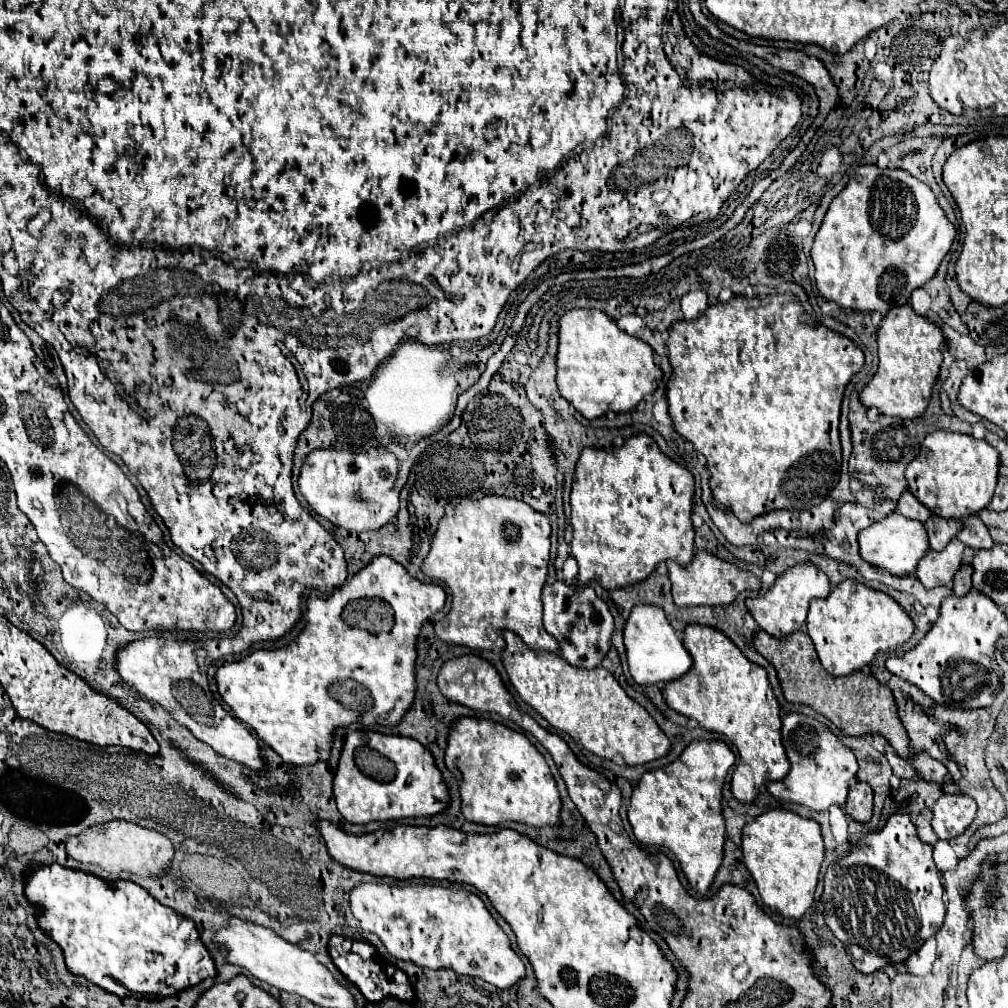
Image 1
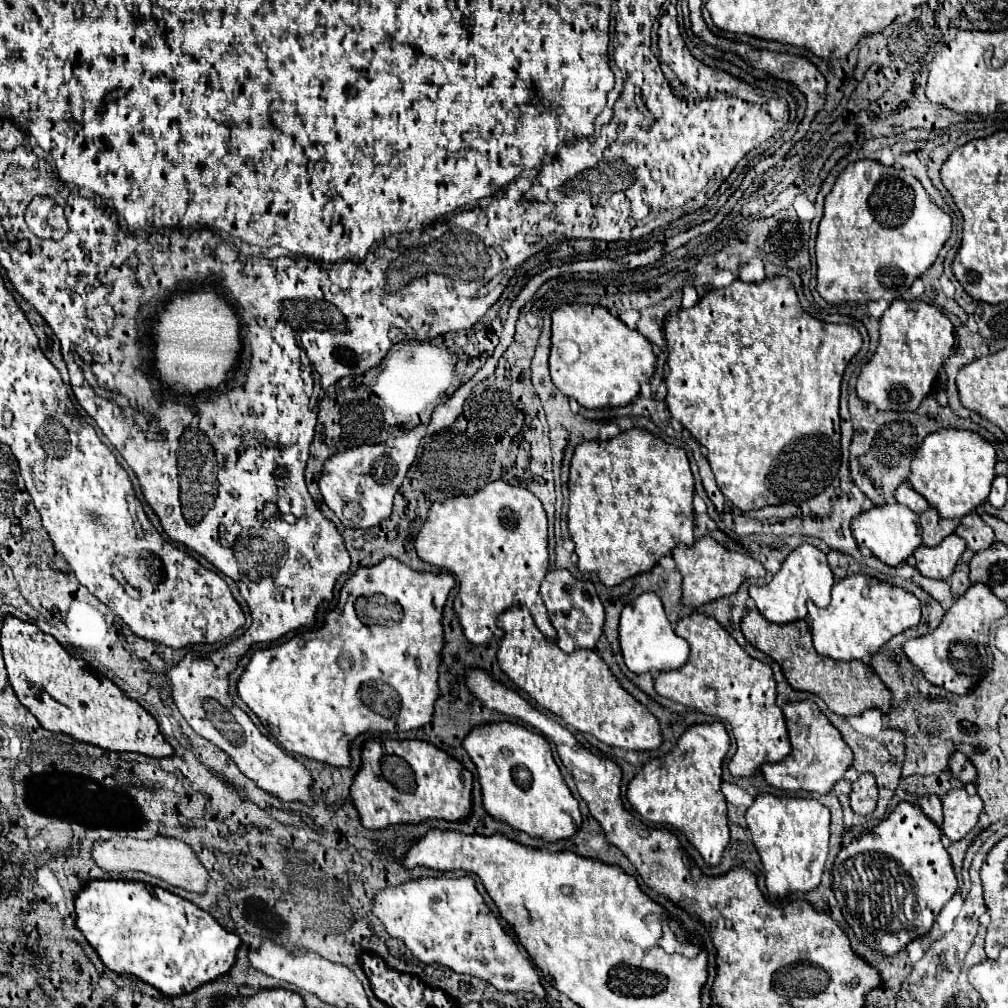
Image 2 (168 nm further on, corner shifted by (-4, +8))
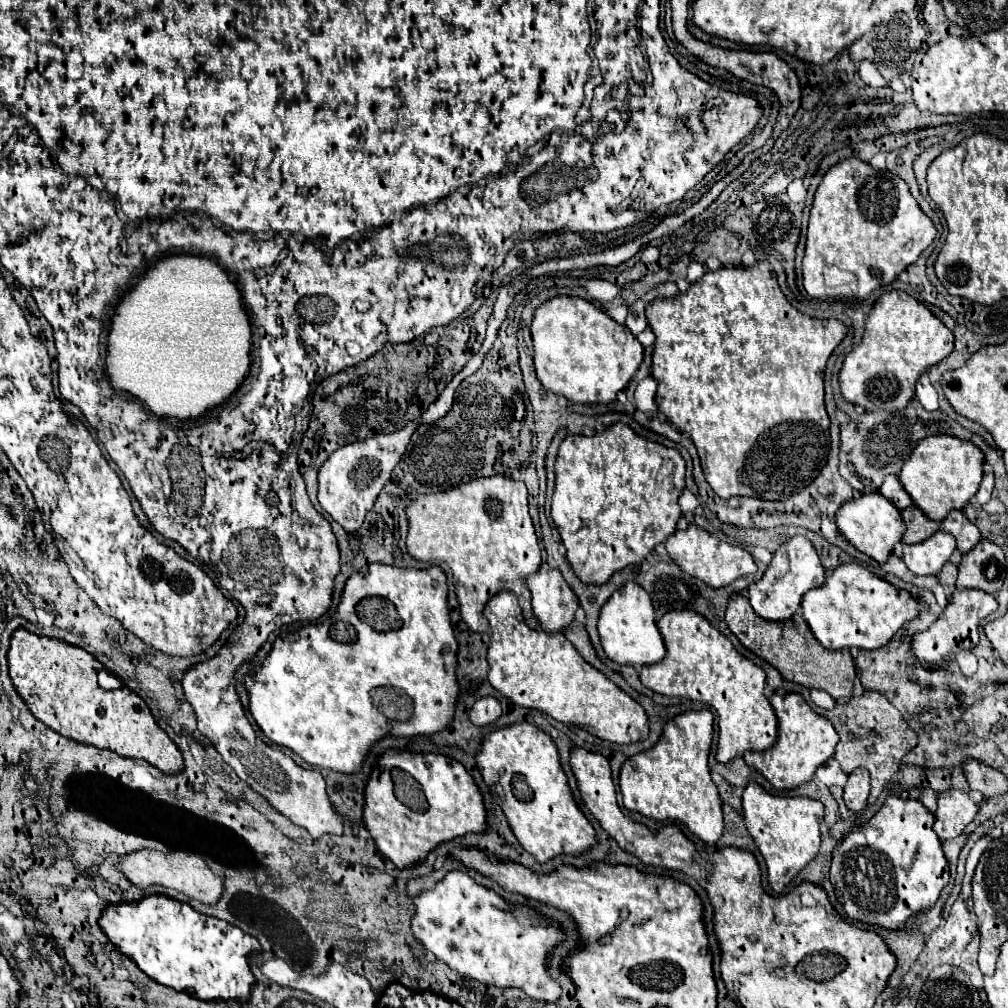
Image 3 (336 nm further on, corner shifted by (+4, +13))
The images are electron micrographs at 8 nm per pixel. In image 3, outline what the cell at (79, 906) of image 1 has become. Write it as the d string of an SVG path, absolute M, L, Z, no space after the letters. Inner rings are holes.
M150 895L140 903L120 903L106 907L100 927L118 951L126 953L136 965L160 985L188 993L202 1001L248 1001L256 977L248 957L262 953L260 943L242 929L202 915L190 905Z

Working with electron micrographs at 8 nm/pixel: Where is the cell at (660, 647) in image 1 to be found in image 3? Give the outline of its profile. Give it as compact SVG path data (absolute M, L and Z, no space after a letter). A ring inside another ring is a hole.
M628 581L622 589L618 589L604 603L604 609L600 609L598 635L608 659L612 659L618 665L652 665L660 661L666 653L662 635L656 627L652 601L648 593L638 583L632 581Z

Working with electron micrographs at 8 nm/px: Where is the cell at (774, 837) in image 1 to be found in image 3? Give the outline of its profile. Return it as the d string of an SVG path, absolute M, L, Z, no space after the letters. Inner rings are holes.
M750 781L742 795L742 813L748 833L754 837L760 853L766 859L768 881L772 887L790 883L804 865L808 865L820 849L820 823L824 819L824 805L808 797L776 797L764 791L756 781Z

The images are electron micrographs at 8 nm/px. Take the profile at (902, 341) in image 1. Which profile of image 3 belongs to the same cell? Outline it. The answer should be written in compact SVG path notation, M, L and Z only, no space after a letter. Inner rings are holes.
M890 291L876 299L866 317L862 343L852 349L840 369L842 397L866 411L900 411L914 397L914 383L920 373L940 363L954 349L952 331L922 303L904 291Z

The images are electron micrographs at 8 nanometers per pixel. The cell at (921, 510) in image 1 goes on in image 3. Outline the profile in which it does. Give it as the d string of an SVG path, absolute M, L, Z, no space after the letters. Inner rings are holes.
M888 475L888 477L884 479L884 483L882 483L882 487L880 487L880 493L882 493L888 501L892 501L894 507L900 509L900 511L914 505L896 475Z

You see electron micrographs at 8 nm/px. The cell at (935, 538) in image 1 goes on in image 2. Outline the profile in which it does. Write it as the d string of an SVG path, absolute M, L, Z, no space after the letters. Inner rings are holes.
M928 508L920 514L920 532L926 546L940 544L948 534L952 534L958 526L958 520L942 518L934 508Z

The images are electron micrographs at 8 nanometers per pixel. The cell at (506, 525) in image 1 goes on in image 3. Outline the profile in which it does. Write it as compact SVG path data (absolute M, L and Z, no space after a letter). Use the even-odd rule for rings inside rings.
M492 475L484 479L472 479L470 483L462 483L448 491L438 491L432 495L418 495L408 507L408 537L406 547L408 553L416 561L440 561L446 563L452 569L452 575L456 579L456 593L460 601L460 615L466 621L466 625L472 631L486 631L488 621L482 615L482 609L486 601L496 595L502 589L520 589L520 607L522 615L528 623L528 627L538 627L532 605L530 605L530 593L526 587L528 575L536 573L542 559L540 559L540 547L536 541L534 525L528 515L528 491L522 481L514 481L502 475Z

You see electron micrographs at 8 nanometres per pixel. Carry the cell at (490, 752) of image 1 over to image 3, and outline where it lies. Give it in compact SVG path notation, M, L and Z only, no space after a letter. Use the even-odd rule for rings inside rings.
M518 723L488 733L476 763L484 781L494 789L500 787L504 791L502 811L520 845L534 855L538 863L546 863L562 853L582 855L596 845L596 831L568 787L558 747L542 729L530 723Z

